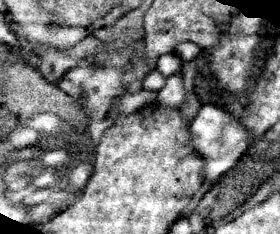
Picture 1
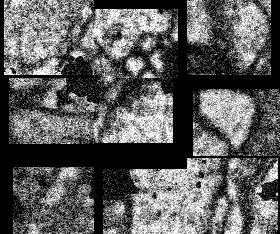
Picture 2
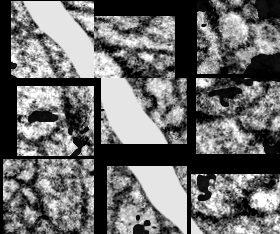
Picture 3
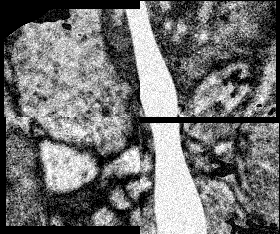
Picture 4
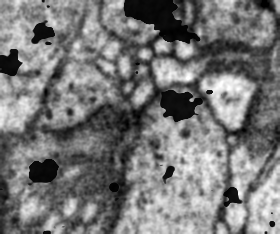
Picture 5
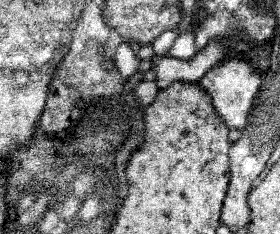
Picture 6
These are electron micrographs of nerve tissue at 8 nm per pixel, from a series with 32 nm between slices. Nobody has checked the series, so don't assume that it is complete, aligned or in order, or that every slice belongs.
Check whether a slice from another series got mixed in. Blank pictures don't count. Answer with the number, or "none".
3

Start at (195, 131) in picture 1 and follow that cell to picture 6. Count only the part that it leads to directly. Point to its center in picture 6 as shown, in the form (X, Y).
(233, 86)

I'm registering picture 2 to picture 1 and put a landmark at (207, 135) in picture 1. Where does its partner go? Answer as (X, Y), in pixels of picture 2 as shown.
(214, 116)

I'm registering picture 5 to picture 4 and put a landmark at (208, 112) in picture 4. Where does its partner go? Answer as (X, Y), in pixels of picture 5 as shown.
(86, 91)

